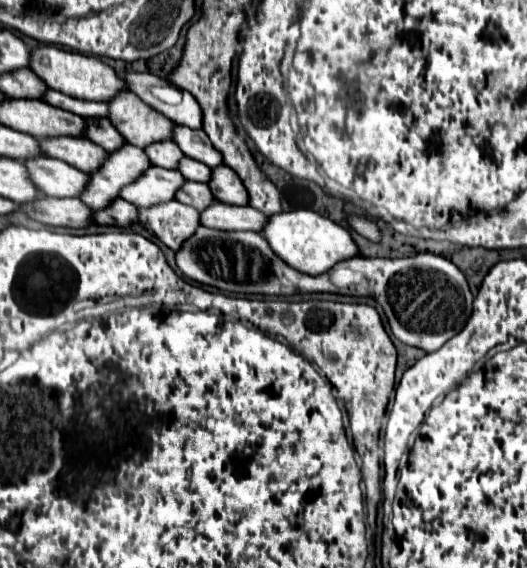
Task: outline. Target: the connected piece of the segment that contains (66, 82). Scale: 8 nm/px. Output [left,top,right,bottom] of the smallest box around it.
[30,46,126,102]

